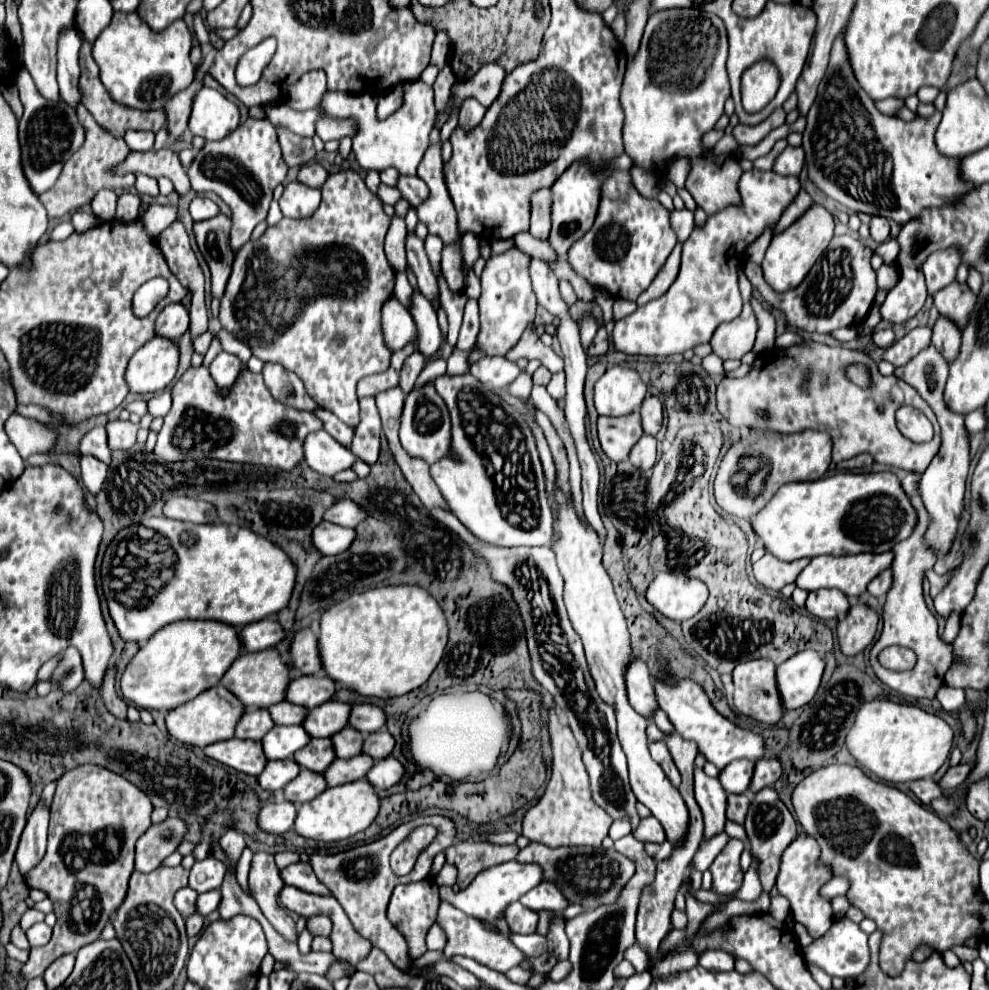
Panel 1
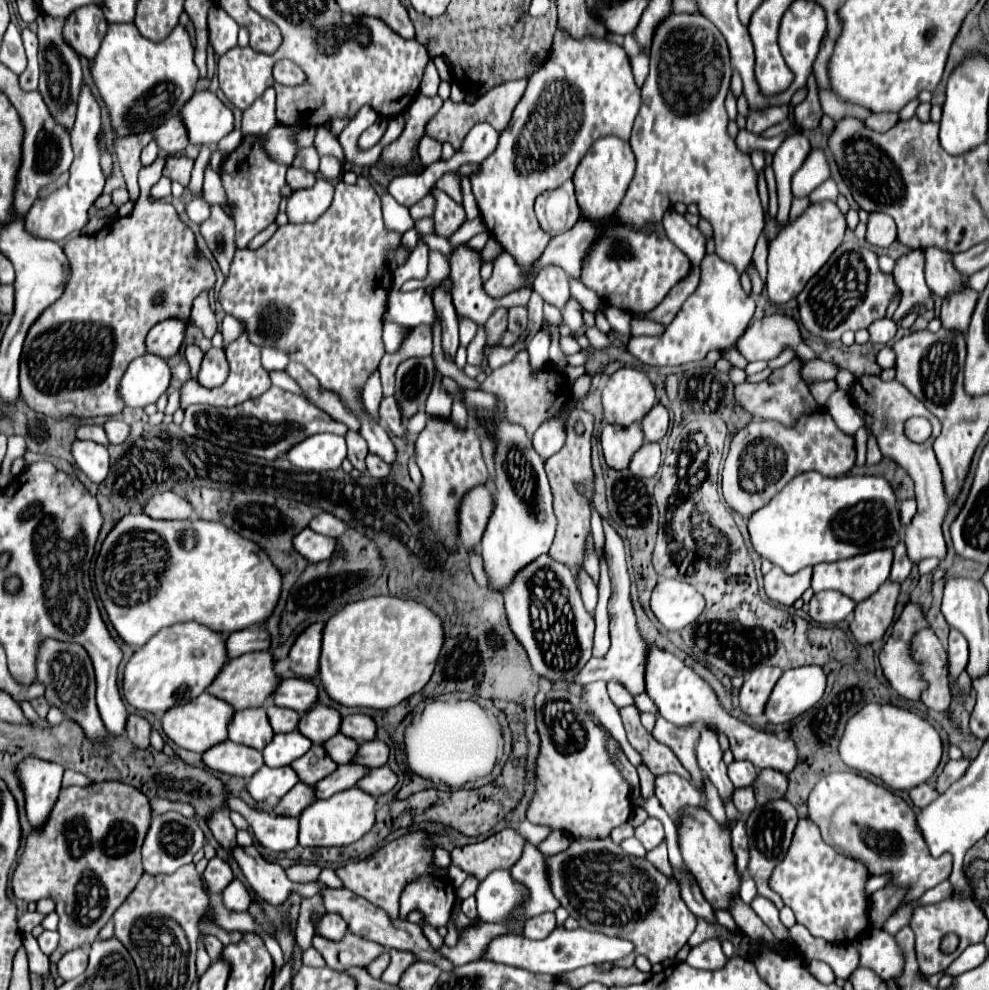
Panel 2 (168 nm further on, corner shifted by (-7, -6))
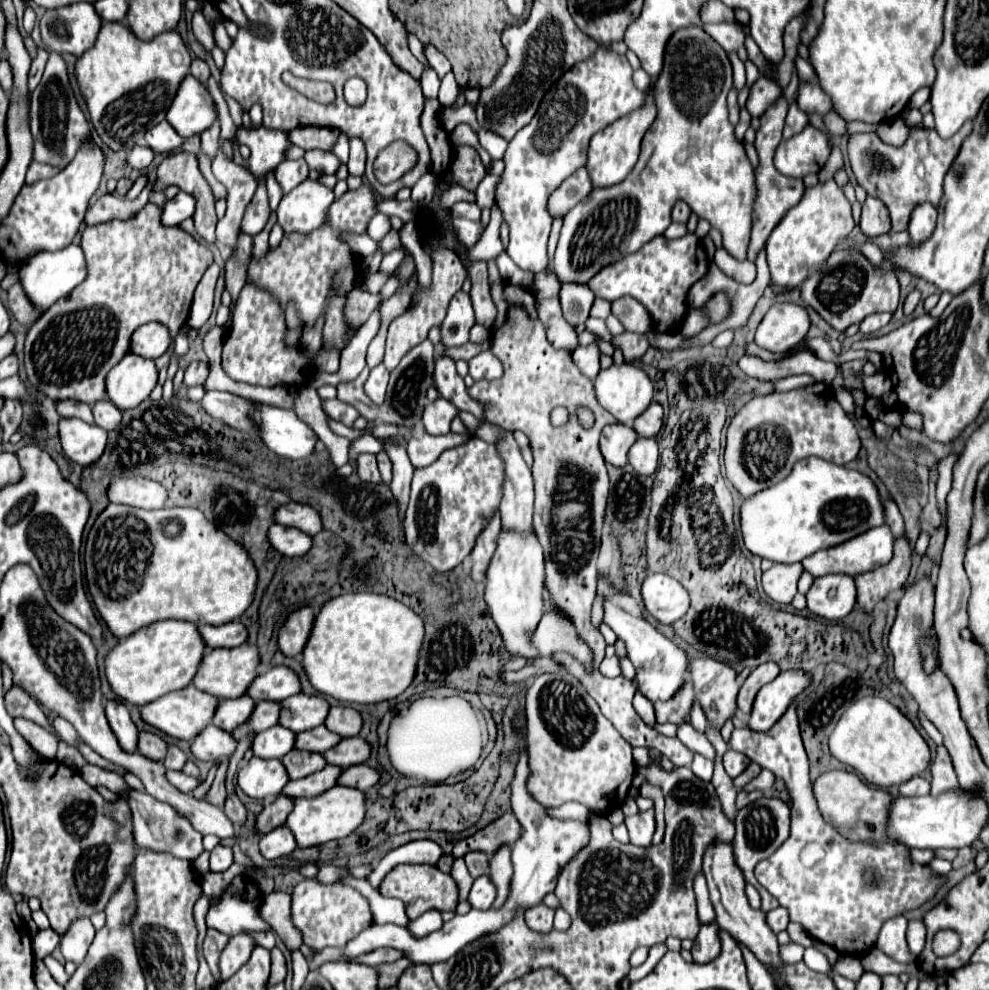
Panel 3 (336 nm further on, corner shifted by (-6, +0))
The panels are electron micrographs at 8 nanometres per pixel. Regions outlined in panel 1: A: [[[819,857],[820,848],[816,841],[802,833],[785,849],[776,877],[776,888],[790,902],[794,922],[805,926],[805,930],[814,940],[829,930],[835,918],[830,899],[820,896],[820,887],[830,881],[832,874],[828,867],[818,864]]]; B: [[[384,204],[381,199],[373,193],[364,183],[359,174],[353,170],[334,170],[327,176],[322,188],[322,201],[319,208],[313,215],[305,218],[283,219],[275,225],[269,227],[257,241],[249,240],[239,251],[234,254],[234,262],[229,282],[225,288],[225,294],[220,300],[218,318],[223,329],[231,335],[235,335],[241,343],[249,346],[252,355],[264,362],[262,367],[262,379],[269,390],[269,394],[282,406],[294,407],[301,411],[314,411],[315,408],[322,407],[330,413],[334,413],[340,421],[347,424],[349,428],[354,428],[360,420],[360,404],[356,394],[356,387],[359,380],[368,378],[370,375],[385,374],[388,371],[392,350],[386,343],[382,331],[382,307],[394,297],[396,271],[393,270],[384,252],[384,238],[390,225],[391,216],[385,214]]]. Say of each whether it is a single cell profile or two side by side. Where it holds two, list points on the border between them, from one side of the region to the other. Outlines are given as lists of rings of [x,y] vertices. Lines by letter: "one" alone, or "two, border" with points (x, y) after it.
A: one
B: two, border (264, 362), (278, 362), (292, 370), (300, 378), (305, 392), (318, 406)

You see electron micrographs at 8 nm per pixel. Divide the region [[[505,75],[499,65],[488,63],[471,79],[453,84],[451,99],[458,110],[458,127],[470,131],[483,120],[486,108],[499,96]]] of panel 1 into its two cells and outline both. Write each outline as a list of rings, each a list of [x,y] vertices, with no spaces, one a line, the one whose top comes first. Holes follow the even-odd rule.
[[[496,63],[485,64],[477,73],[473,74],[467,81],[453,84],[452,103],[455,107],[460,107],[462,101],[468,97],[474,97],[479,100],[481,105],[489,108],[499,96],[503,78],[506,71]]]
[[[474,97],[464,99],[457,110],[458,127],[462,127],[466,131],[473,130],[483,120],[486,113],[486,107],[481,105],[479,100]]]

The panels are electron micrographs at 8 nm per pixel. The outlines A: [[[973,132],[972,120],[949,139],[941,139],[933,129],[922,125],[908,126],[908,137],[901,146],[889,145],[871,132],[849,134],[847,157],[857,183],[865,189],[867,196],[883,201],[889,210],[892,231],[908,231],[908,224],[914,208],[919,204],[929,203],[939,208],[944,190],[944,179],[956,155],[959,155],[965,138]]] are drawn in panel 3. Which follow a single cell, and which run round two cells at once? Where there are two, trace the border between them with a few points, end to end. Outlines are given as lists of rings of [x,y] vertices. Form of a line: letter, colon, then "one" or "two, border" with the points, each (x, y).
A: one

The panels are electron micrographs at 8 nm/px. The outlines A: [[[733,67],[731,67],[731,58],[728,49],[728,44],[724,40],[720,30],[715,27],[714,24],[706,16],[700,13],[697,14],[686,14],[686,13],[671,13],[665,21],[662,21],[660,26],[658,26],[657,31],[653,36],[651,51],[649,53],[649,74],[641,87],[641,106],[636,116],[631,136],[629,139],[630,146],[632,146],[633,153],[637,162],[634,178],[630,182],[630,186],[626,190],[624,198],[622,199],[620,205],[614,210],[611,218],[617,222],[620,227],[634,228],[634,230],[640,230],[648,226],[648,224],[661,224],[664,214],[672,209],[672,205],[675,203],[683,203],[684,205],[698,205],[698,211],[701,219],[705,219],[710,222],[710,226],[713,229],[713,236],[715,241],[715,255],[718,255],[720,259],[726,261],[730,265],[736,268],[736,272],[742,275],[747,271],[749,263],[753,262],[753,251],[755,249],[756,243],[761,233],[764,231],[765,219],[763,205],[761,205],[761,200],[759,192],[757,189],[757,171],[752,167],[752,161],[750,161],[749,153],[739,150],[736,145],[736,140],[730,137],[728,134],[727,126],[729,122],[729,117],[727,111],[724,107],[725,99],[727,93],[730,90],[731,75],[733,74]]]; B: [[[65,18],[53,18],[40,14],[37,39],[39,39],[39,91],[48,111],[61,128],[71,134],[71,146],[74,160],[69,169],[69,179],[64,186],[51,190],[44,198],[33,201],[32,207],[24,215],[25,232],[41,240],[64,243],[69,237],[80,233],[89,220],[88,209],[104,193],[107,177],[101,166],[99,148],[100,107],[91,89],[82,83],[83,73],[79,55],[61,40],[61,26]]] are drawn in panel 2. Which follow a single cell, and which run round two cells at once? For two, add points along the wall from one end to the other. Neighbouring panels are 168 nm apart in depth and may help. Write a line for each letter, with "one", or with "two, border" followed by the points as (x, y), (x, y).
A: one
B: two, border (83, 84), (80, 88), (76, 104), (75, 121), (70, 133)

